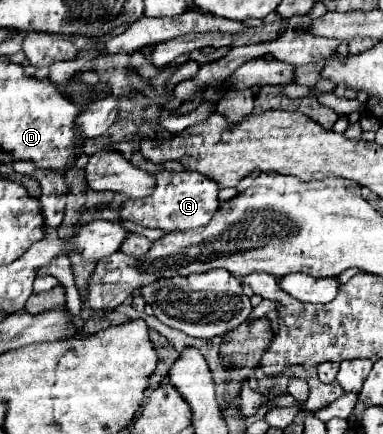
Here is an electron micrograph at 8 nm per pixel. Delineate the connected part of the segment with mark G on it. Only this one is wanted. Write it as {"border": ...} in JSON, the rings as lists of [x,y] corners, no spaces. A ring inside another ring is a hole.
{"border":[[[164,169],[152,175],[156,179],[154,191],[142,199],[126,197],[118,211],[120,221],[132,221],[142,227],[154,227],[162,231],[176,231],[176,229],[196,229],[196,227],[206,225],[212,219],[214,211],[220,205],[220,199],[218,199],[220,187],[214,181],[206,179],[204,175],[196,171],[166,171]]]}

